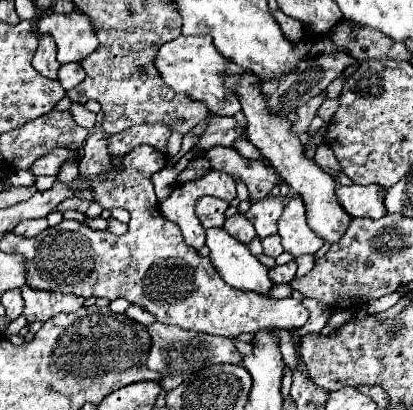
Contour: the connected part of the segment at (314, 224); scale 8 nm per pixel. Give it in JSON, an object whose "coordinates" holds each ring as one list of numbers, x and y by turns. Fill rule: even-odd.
{"coordinates":[[232,62,228,66,228,76,230,78,226,80,226,86,234,86,234,90,240,94,242,112,248,118,248,128,246,128,248,140,262,152,262,156,266,156,272,162,272,166,288,182,288,186,296,194,302,196,312,232,318,234,320,238,324,238,328,244,340,242,342,234,348,230,348,226,352,222,352,216,346,214,346,210,338,204,338,200,334,196,334,190,336,190,334,178,328,172,324,172,320,166,316,166,314,160,304,158,304,146,300,144,300,140,294,134,290,134,290,122,280,120,268,112,264,98,262,98,262,92,260,92,260,82,258,82,258,78,254,78,254,74,246,74,246,70,242,70,240,66,234,66,234,62],[238,74,242,76,240,82,236,78]]}

